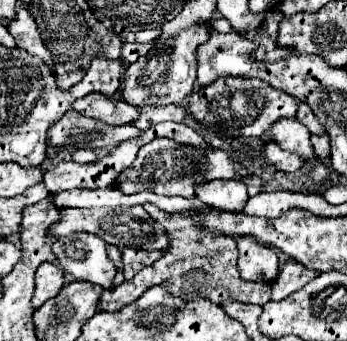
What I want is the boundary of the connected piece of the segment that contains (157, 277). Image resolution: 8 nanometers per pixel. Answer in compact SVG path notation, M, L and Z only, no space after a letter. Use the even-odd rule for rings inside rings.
M144 205L144 209L150 215L164 215L160 219L162 227L166 229L166 235L170 239L168 249L164 251L162 259L152 263L150 267L142 269L134 279L124 281L116 285L114 289L102 291L100 295L100 309L102 311L118 311L118 307L124 307L138 299L146 289L160 285L172 295L180 297L182 301L192 301L196 297L210 299L212 303L220 305L226 299L236 299L242 303L254 303L254 305L266 305L270 301L270 285L262 283L250 283L244 281L238 273L236 261L238 261L238 247L236 239L228 235L214 235L210 231L200 231L196 219L190 215L178 215L178 213L162 213L160 209L152 205Z

